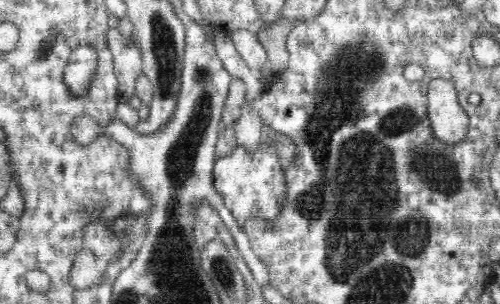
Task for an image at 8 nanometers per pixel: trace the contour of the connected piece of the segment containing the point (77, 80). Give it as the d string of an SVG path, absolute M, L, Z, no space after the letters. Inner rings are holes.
M88 45L75 48L64 68L62 80L65 88L73 95L83 95L92 84L97 66L98 57L95 49Z

